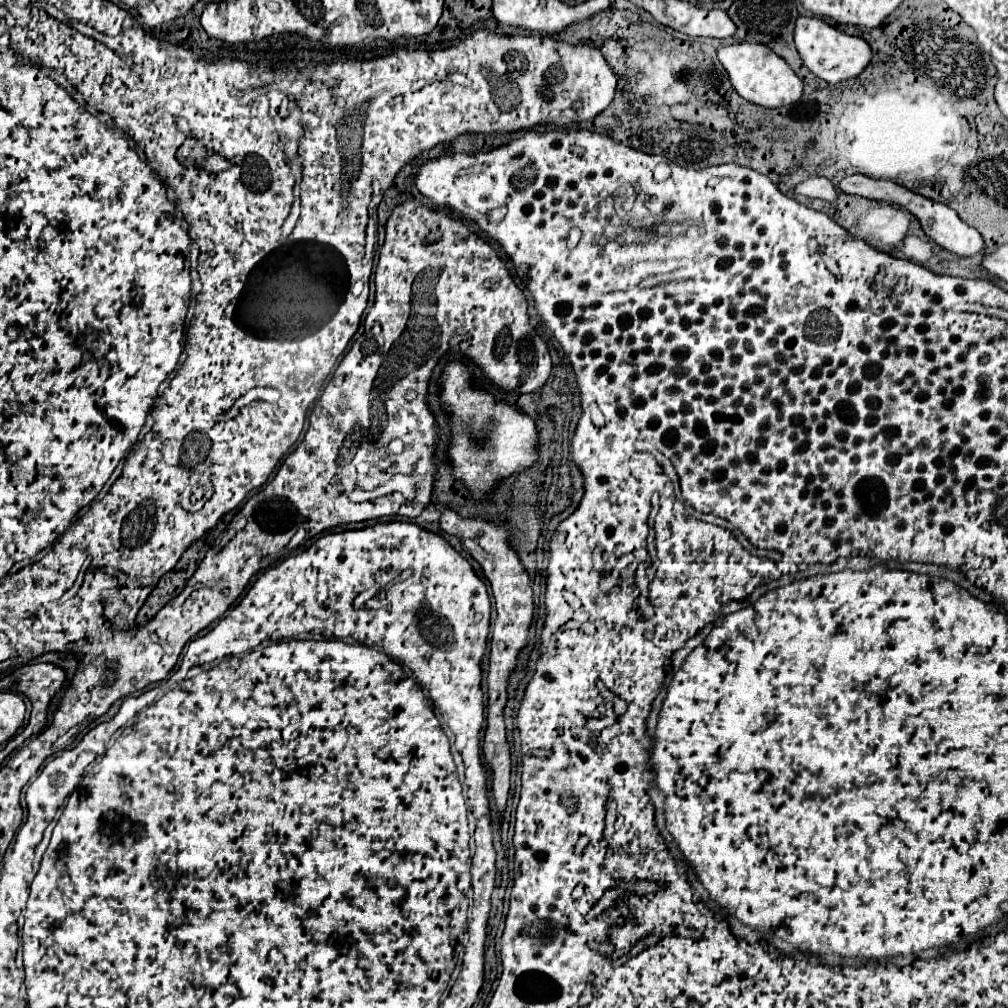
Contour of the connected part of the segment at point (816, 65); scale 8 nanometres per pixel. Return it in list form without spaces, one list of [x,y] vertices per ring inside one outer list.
[[[800,16],[796,20],[794,42],[796,42],[800,58],[808,66],[808,70],[830,84],[836,84],[836,82],[842,82],[848,78],[856,78],[872,60],[872,50],[866,40],[862,40],[858,36],[848,36],[848,34],[832,28],[830,24],[826,24],[820,18]]]

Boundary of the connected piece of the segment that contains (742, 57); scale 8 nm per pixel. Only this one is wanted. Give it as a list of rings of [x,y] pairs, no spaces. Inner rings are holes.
[[[742,42],[742,44],[724,46],[718,50],[718,58],[728,72],[734,90],[752,104],[758,104],[762,108],[780,108],[780,106],[796,104],[802,96],[802,80],[786,64],[786,60],[782,60],[764,44]]]

